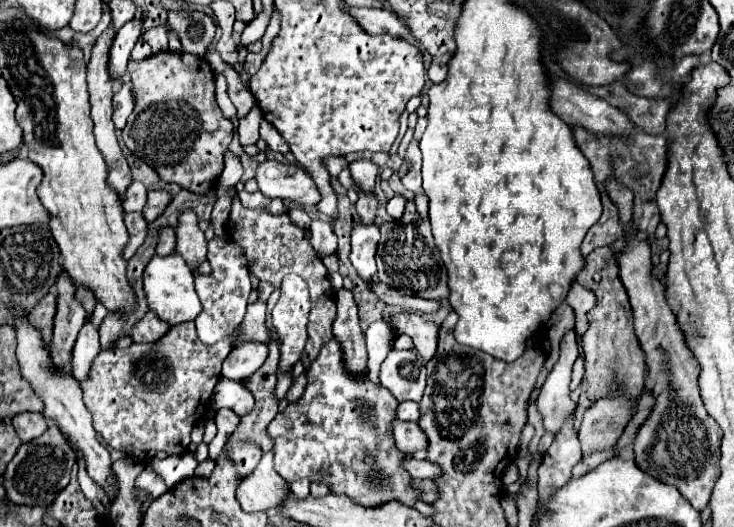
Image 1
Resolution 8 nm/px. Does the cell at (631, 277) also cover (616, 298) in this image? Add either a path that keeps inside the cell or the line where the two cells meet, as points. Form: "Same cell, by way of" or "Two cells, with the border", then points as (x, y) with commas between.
Two cells, with the border (617, 262), (620, 279), (627, 289), (630, 305), (633, 309), (634, 329), (642, 346), (642, 351), (645, 353), (647, 372)

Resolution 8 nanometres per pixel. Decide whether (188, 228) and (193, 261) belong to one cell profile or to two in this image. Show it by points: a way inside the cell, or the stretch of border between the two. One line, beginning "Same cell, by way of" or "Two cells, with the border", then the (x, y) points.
Same cell, by way of (191, 244)

